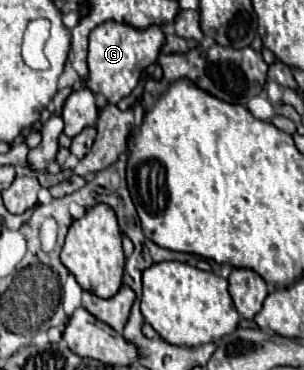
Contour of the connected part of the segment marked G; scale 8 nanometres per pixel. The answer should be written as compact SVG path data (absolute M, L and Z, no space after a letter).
M105 21L105 23L97 25L89 33L87 87L93 93L105 95L105 99L111 103L119 103L123 97L129 97L131 91L139 83L141 71L157 61L157 55L161 53L163 45L165 45L163 31L165 31L163 25L149 25L147 29L137 29L133 25L117 23L117 21Z

